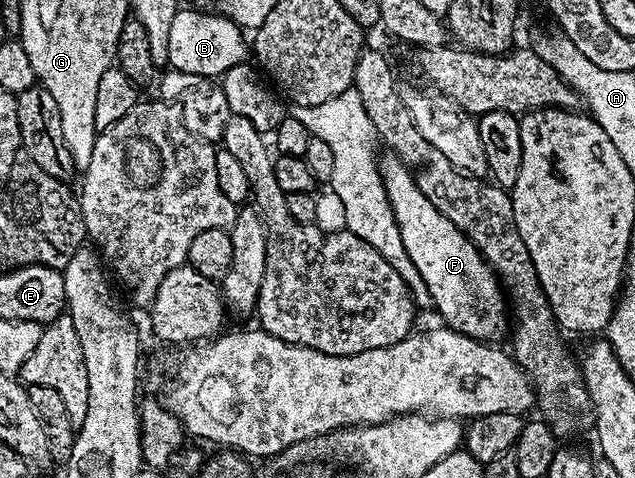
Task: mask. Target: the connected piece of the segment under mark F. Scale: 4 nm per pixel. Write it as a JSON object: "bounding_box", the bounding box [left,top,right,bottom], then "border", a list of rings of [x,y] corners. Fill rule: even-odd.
{"bounding_box":[379,151,511,342],"border":[[[385,151],[380,154],[379,164],[383,187],[387,191],[387,199],[391,203],[391,211],[395,215],[395,223],[399,227],[399,236],[403,238],[403,251],[407,251],[407,259],[415,263],[415,271],[419,271],[423,283],[427,283],[427,291],[431,291],[433,309],[442,317],[444,328],[453,329],[456,333],[467,335],[476,341],[496,342],[496,337],[506,336],[511,325],[511,317],[507,312],[507,297],[503,286],[494,273],[493,268],[483,259],[483,255],[471,241],[445,215],[435,211],[435,207],[421,191],[415,187],[415,181],[409,169],[393,153]]]}

